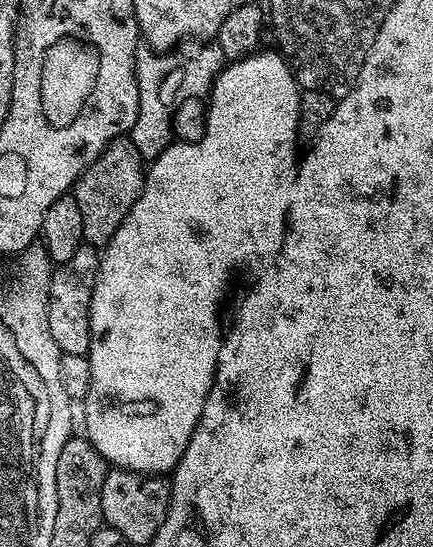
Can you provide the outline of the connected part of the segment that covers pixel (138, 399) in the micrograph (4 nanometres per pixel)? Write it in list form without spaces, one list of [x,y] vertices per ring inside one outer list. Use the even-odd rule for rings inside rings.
[[[255,51],[248,57],[240,57],[223,64],[210,87],[206,101],[206,134],[199,141],[171,143],[155,161],[149,162],[146,169],[146,181],[142,185],[136,203],[132,203],[128,215],[124,215],[124,223],[116,227],[116,235],[112,235],[110,242],[101,250],[90,308],[90,352],[88,356],[92,369],[92,383],[88,387],[88,395],[84,402],[84,408],[86,408],[84,436],[106,460],[107,466],[151,475],[166,475],[177,467],[188,447],[188,439],[192,431],[196,431],[196,423],[204,411],[208,391],[214,382],[220,344],[218,300],[221,299],[222,292],[225,291],[226,284],[230,281],[230,272],[240,268],[241,265],[247,265],[250,269],[256,268],[257,265],[265,266],[273,262],[282,249],[288,232],[286,216],[290,213],[290,196],[298,174],[300,160],[298,112],[302,95],[299,83],[281,52],[262,52]]]

